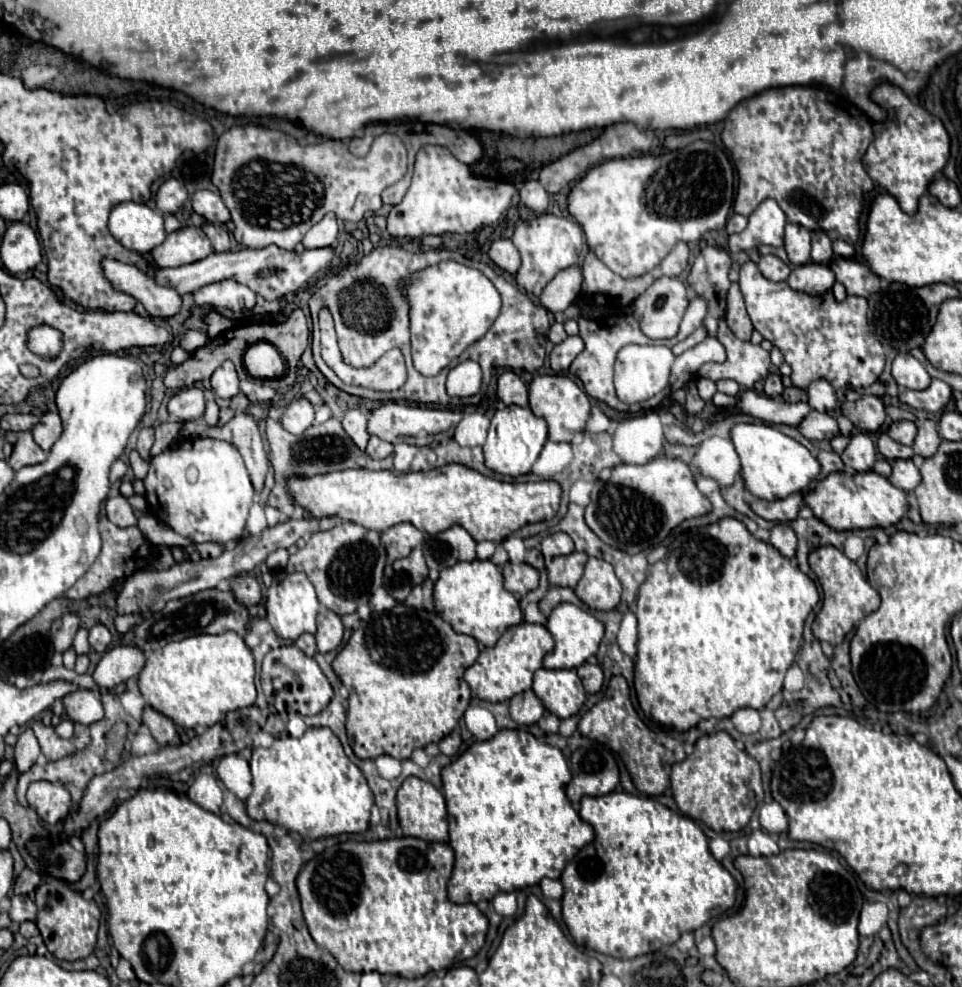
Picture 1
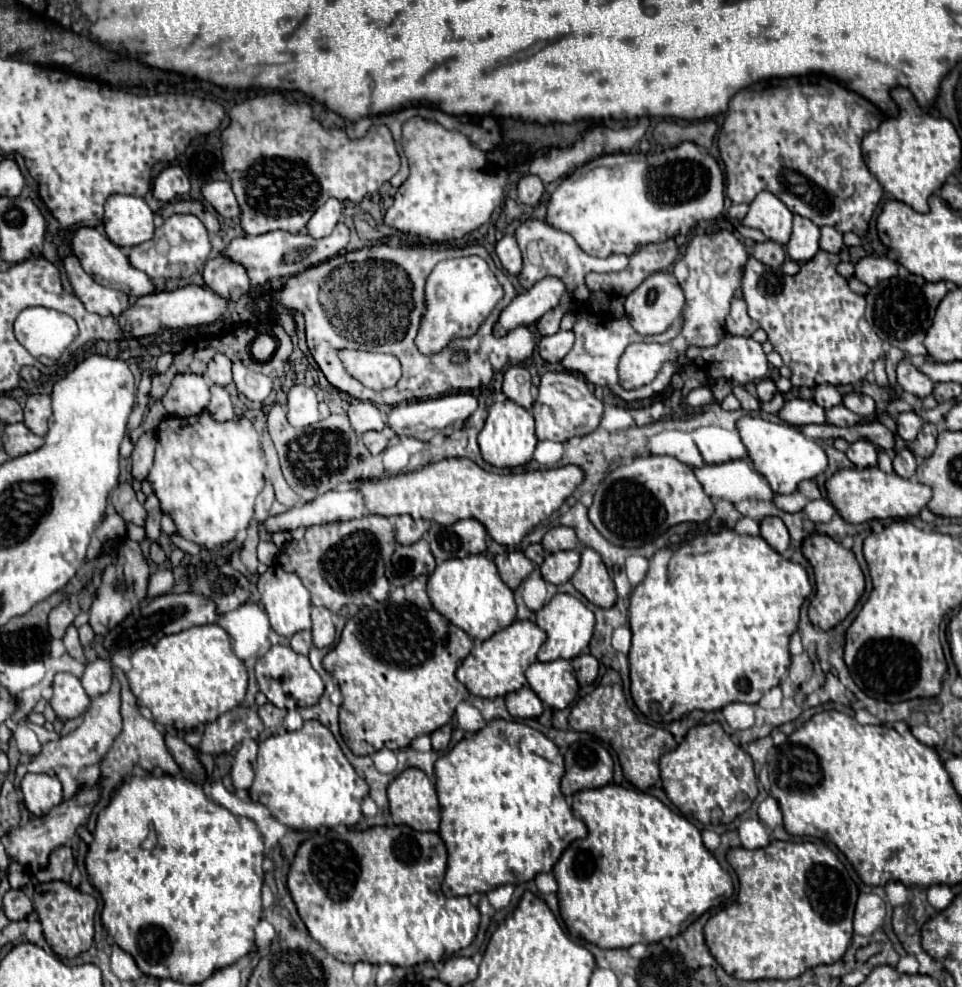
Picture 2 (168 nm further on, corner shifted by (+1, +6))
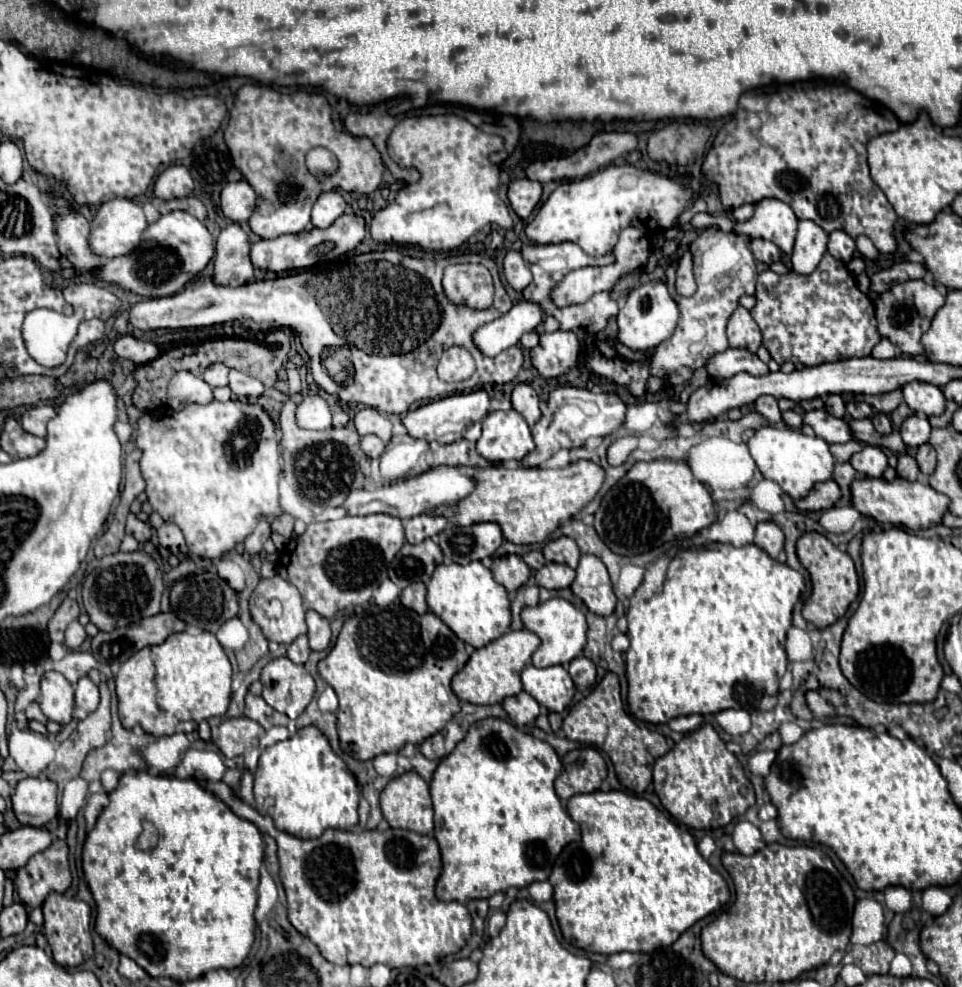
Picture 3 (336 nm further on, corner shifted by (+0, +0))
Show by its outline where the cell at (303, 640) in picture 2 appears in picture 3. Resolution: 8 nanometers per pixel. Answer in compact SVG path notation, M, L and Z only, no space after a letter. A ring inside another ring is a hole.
M299 635L287 649L287 657L293 661L293 663L305 663L309 659L309 645L307 645L307 635Z

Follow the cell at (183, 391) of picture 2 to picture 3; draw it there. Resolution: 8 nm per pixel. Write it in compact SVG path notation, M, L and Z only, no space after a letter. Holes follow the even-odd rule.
M179 371L169 383L169 395L167 405L171 409L185 409L191 403L207 405L213 401L213 389L193 373Z

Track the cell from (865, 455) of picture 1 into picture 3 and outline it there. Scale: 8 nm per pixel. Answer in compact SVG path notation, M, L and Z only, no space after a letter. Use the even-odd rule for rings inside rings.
M865 445L863 451L859 451L851 457L851 465L867 477L881 477L887 467L887 457L879 447Z

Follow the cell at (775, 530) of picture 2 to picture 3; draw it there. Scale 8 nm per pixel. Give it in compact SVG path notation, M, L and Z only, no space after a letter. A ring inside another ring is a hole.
M773 521L759 523L755 527L755 545L759 545L763 551L767 551L769 557L777 559L777 555L783 551L785 535Z

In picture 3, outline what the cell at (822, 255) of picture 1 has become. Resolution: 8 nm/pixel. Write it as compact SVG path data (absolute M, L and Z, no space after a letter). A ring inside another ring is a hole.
M833 231L833 233L829 233L827 251L835 259L841 259L841 261L849 263L851 257L853 257L853 253L855 253L855 241L845 231Z

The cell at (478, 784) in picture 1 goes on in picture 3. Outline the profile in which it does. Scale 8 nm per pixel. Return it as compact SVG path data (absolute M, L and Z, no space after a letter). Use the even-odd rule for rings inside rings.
M483 719L475 725L469 727L465 739L453 749L453 753L449 753L445 759L439 761L439 767L433 773L433 781L431 781L431 799L433 799L433 807L435 807L435 839L439 843L441 849L441 857L443 857L443 873L437 881L437 899L441 901L469 901L469 899L489 899L495 893L505 893L509 887L529 887L535 881L547 881L549 873L553 869L553 863L557 859L557 855L561 853L561 849L565 845L569 845L571 841L579 841L579 825L575 821L571 821L571 817L567 815L567 811L561 807L561 801L553 789L555 779L559 777L563 765L559 761L559 755L555 753L555 749L541 741L535 739L529 733L519 731L517 727L513 727L511 723L503 721L503 719Z

